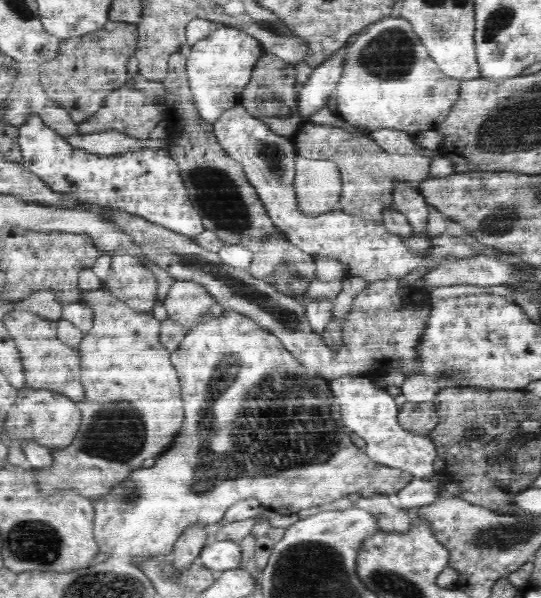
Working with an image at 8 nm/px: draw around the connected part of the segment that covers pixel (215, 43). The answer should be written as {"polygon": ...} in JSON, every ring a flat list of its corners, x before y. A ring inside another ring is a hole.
{"polygon":[[220,25,219,29,208,35,206,39,191,46,190,54,187,57,187,76,196,109,199,110,199,116,204,121,211,122,213,126,227,109,241,103,242,92,247,87,247,83,259,63,260,56,265,53,259,39,252,38,252,35,234,26]]}

